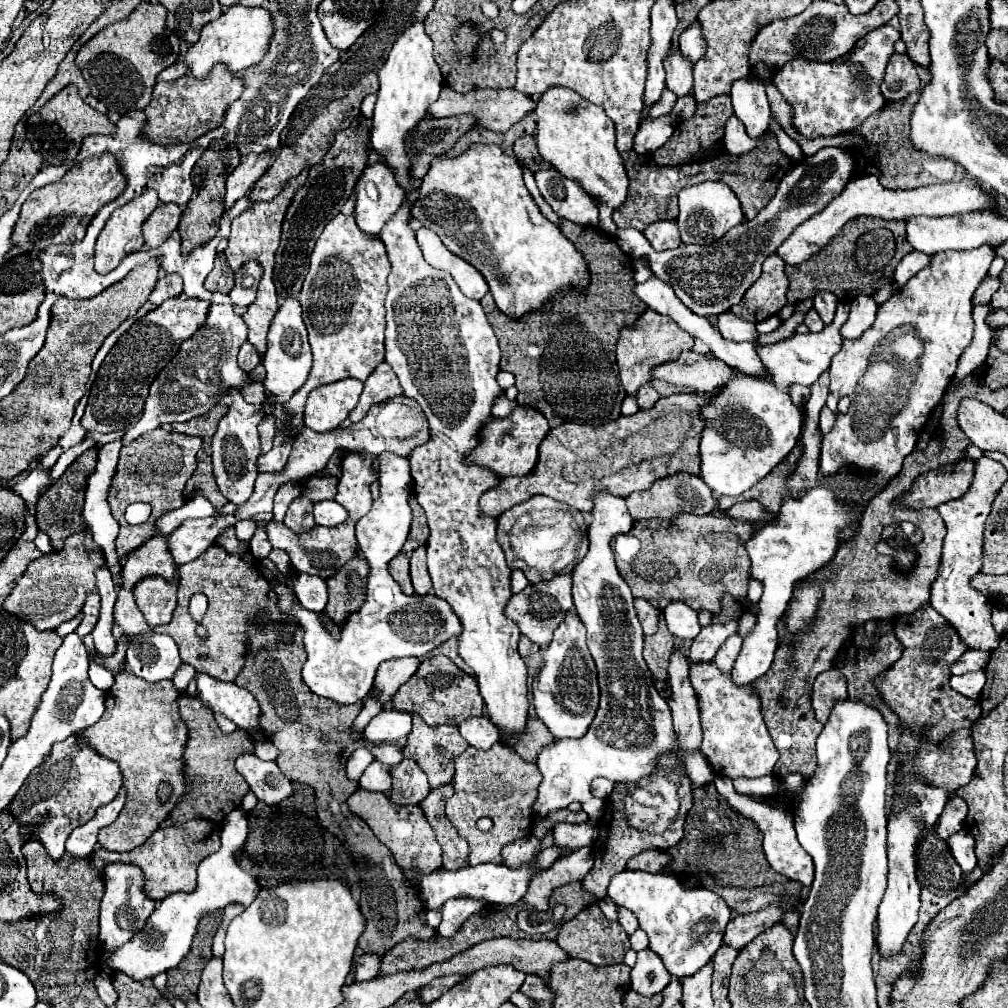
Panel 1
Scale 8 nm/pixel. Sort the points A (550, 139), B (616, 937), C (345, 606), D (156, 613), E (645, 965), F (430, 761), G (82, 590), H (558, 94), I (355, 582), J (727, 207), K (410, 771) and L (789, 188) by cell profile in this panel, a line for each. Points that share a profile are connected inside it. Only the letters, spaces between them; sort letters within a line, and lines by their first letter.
A H
B
C I
D
E
F
G
J
K
L

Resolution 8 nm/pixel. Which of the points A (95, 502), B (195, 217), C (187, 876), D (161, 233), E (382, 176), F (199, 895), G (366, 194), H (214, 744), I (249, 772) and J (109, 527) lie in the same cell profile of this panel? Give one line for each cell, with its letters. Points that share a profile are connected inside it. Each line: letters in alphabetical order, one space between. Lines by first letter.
A J
B
C
D
E G
F
H
I

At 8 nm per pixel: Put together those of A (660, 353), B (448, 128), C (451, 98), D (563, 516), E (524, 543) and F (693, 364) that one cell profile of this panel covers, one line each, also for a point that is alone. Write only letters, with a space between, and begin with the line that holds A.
A
B
C
D E
F

